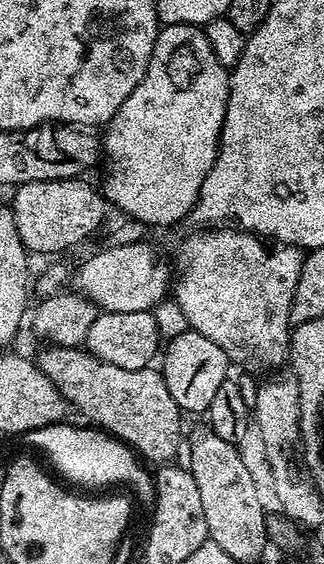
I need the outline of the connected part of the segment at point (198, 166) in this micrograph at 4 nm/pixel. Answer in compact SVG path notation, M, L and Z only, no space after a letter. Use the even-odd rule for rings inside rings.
M168 22L161 27L160 33L156 36L154 50L150 54L150 62L146 66L146 74L142 78L142 82L138 82L138 86L132 91L130 98L126 98L126 102L122 102L118 114L114 114L112 121L106 125L105 132L108 133L102 136L102 156L105 161L108 159L108 173L104 176L104 184L102 183L102 195L111 207L113 204L114 207L121 208L125 217L140 220L153 229L164 228L167 224L176 224L183 216L184 219L191 217L192 207L196 205L200 197L202 182L206 182L206 174L210 174L220 147L220 131L224 125L226 102L228 101L229 75L229 69L224 68L222 62L218 62L218 58L214 58L214 50L210 50L210 42L206 42L203 27L192 22Z

